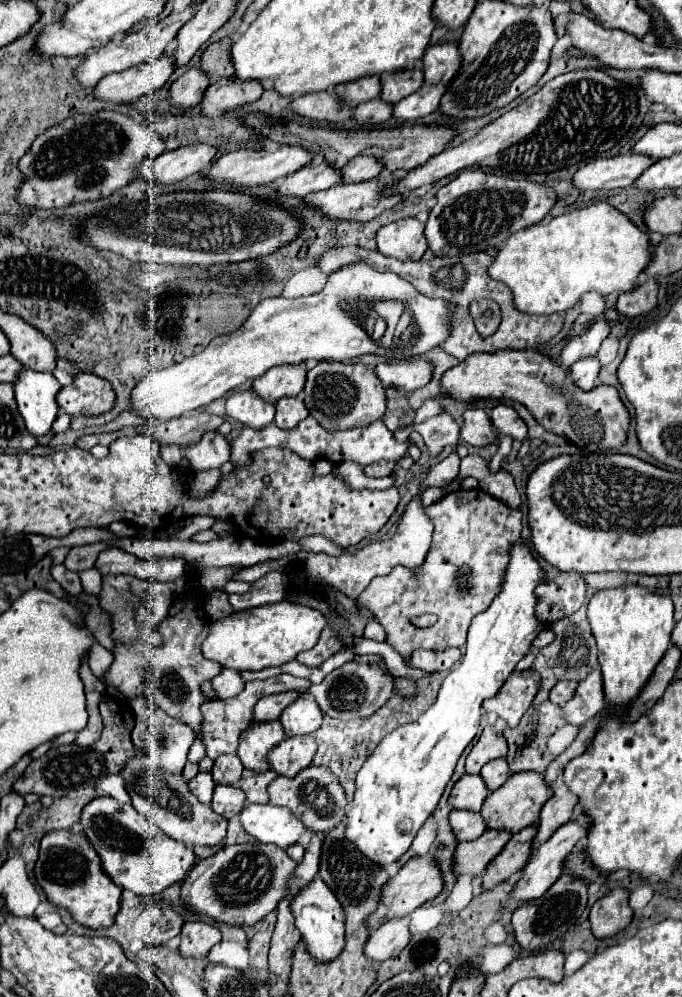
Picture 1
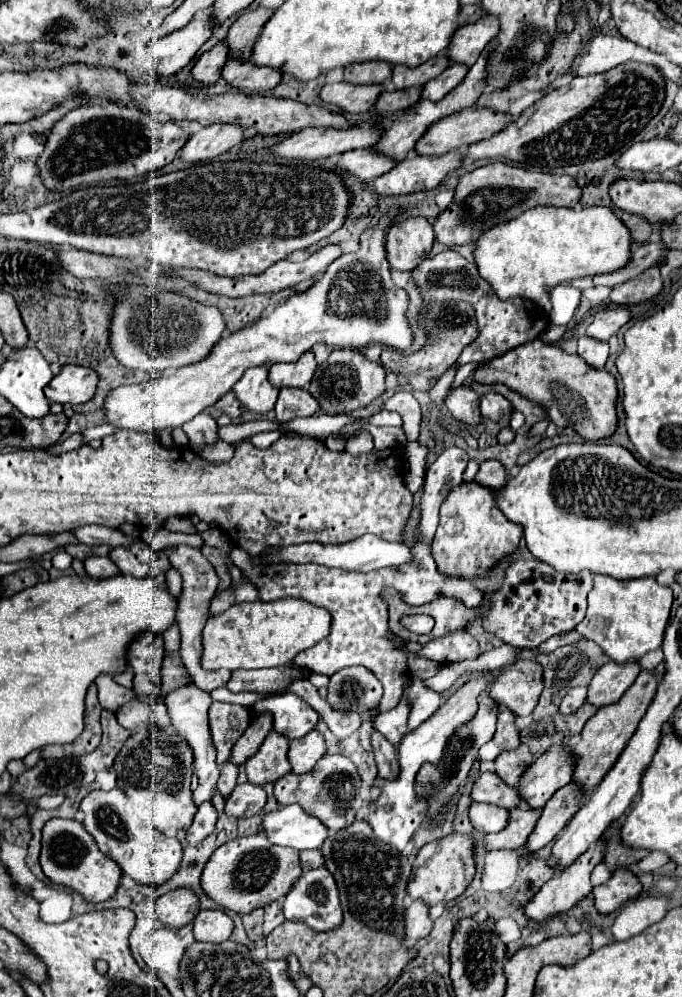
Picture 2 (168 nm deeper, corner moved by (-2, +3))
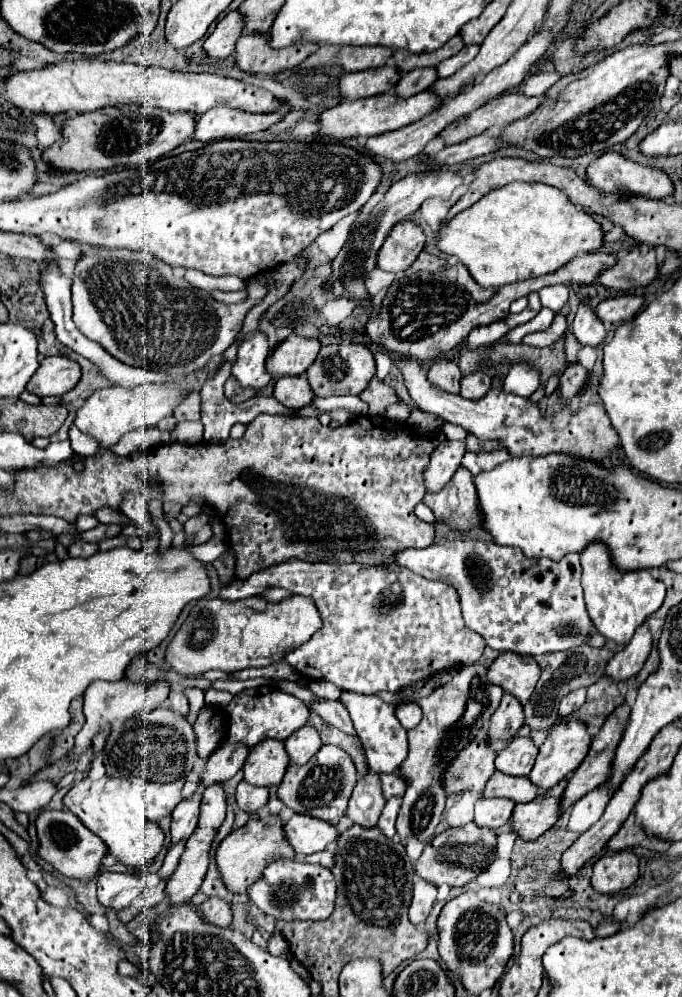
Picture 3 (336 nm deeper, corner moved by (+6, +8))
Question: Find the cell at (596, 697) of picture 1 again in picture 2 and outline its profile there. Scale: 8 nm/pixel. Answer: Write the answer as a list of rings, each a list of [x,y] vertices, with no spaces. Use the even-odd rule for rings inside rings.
[[[626,661],[626,663],[606,663],[600,667],[588,687],[588,703],[596,707],[604,707],[610,703],[616,703],[624,691],[634,683],[634,679],[640,673],[638,661]]]

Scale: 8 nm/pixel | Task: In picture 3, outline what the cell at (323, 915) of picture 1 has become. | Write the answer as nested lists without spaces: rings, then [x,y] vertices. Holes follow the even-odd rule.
[[[276,860],[268,864],[264,876],[250,886],[248,896],[256,908],[276,920],[326,920],[334,910],[336,884],[332,872],[324,866],[300,860]]]

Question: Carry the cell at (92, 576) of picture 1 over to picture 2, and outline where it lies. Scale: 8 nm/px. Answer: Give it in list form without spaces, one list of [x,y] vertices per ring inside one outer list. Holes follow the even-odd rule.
[[[63,549],[58,550],[51,560],[53,567],[62,571],[71,567],[72,561],[73,558]]]

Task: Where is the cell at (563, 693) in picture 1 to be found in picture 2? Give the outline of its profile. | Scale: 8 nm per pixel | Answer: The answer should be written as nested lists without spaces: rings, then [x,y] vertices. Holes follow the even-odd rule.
[[[586,687],[570,689],[570,693],[566,693],[566,697],[560,703],[560,713],[562,715],[572,715],[574,711],[578,711],[582,707],[584,701],[586,701]]]

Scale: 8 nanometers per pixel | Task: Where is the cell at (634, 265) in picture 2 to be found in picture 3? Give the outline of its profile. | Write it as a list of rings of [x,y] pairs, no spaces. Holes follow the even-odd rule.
[[[592,252],[586,256],[574,258],[570,264],[562,266],[558,272],[538,276],[534,280],[522,280],[518,284],[506,284],[498,288],[494,298],[486,304],[474,304],[470,294],[460,288],[454,282],[448,282],[442,274],[432,274],[432,272],[414,272],[406,278],[400,278],[394,282],[382,302],[382,308],[376,316],[370,318],[366,324],[368,336],[374,344],[384,346],[386,350],[394,350],[396,354],[404,358],[416,358],[420,362],[430,362],[436,358],[442,358],[444,354],[452,352],[458,344],[466,340],[472,328],[476,326],[486,326],[496,320],[502,320],[508,316],[508,306],[512,300],[520,296],[528,296],[530,292],[538,292],[544,286],[550,284],[592,284],[594,278],[604,272],[606,268],[616,264],[614,254],[604,254],[604,252]]]

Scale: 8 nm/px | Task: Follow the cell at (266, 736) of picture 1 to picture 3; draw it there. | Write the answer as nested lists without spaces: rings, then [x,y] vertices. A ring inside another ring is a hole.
[[[264,740],[250,750],[244,762],[244,780],[254,786],[278,786],[284,778],[288,766],[288,754],[284,742]]]

